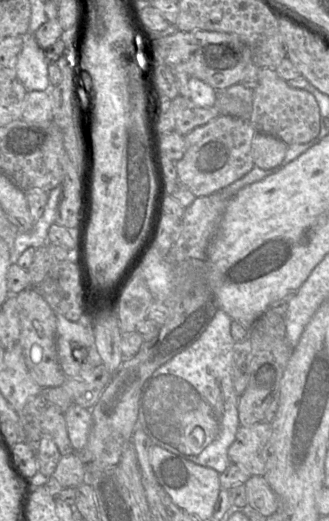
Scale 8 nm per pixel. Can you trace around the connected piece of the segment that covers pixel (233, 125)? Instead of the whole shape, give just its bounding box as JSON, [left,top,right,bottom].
[175,114,256,197]

